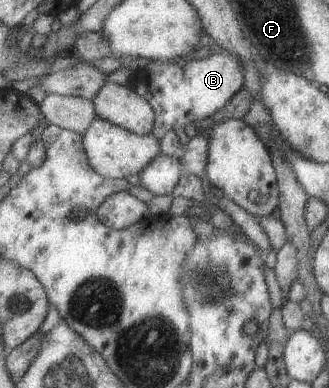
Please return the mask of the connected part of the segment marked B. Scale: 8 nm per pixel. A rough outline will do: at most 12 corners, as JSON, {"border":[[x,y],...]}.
{"border":[[223,49],[200,61],[151,60],[137,93],[153,134],[198,125],[246,85]]}

